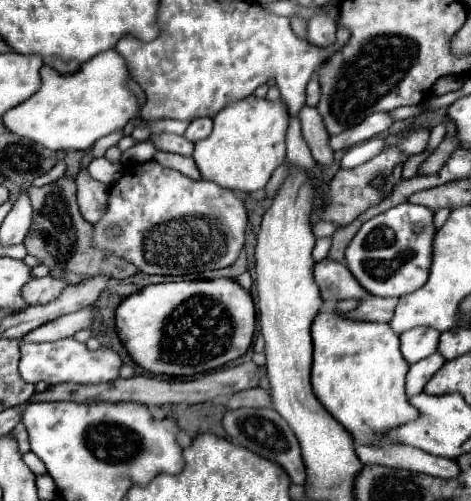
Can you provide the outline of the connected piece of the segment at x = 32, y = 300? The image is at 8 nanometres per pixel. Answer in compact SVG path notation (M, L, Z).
M40 277L40 279L30 279L24 287L22 287L22 299L28 303L28 305L44 305L44 303L50 303L54 301L62 289L66 287L66 283L62 283L62 279L56 279L56 277Z

